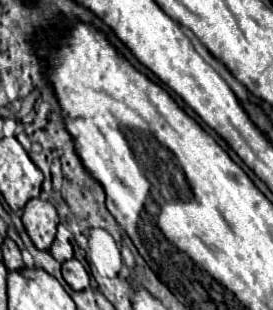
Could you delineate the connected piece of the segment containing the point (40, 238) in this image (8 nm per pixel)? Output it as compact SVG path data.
M33 198L23 208L23 224L33 244L39 250L49 250L57 232L59 216L57 216L55 206L49 200Z

